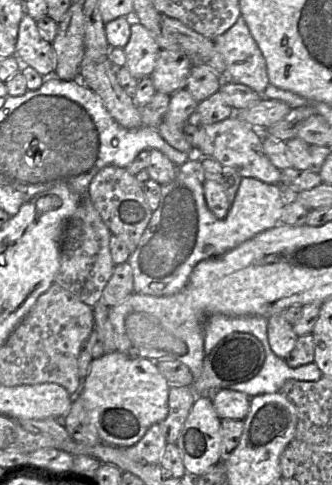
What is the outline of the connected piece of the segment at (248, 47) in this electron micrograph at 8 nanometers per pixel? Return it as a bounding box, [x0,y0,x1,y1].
[213,16,270,95]

